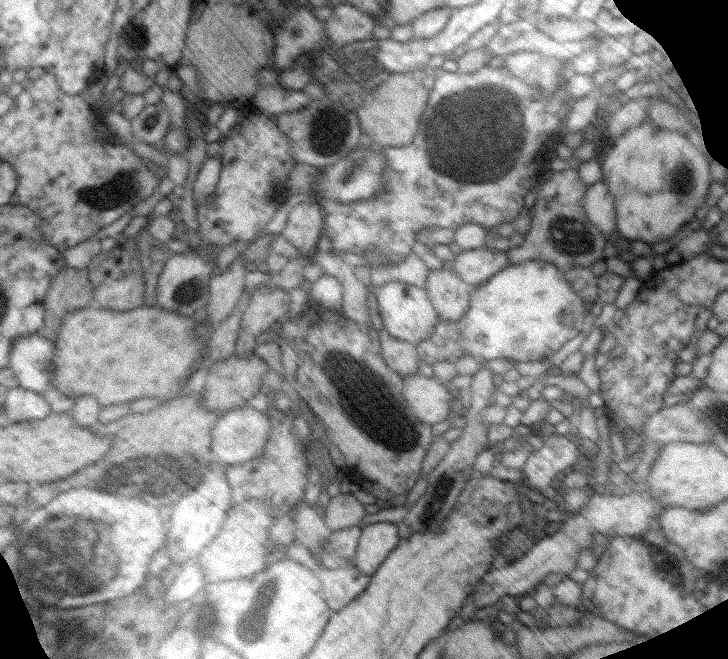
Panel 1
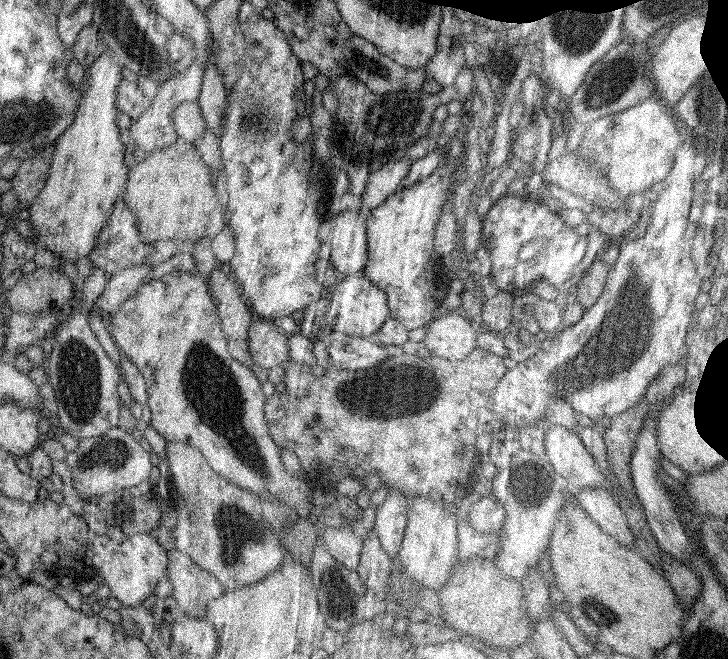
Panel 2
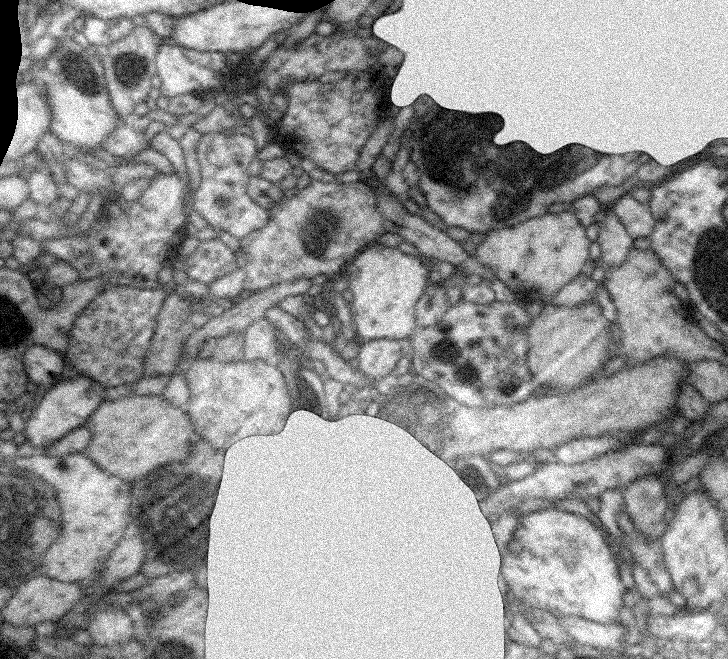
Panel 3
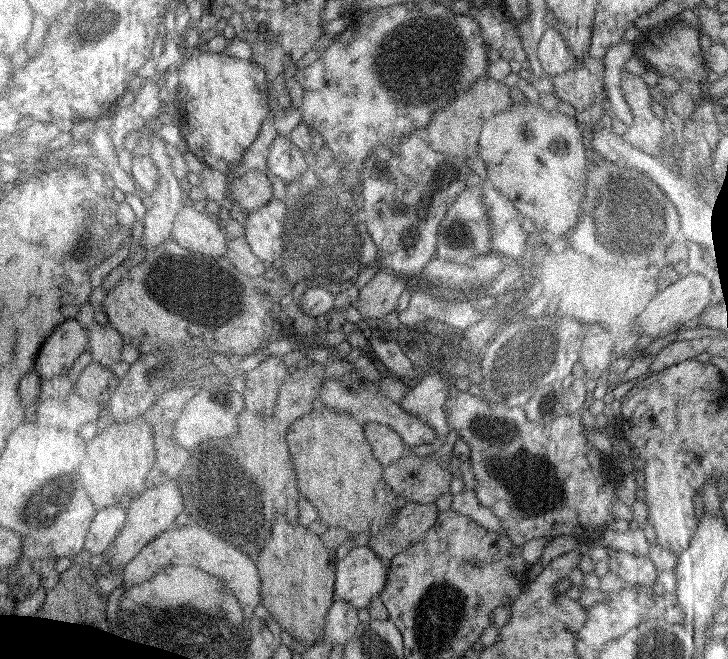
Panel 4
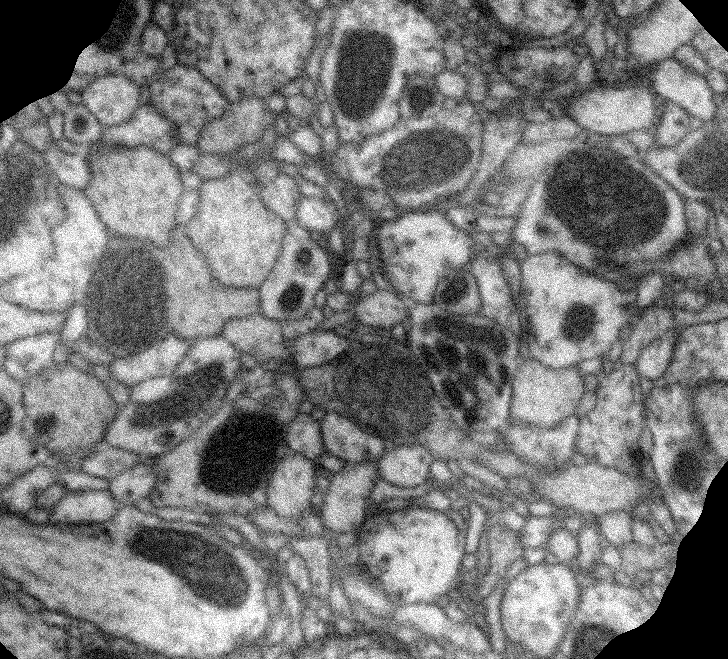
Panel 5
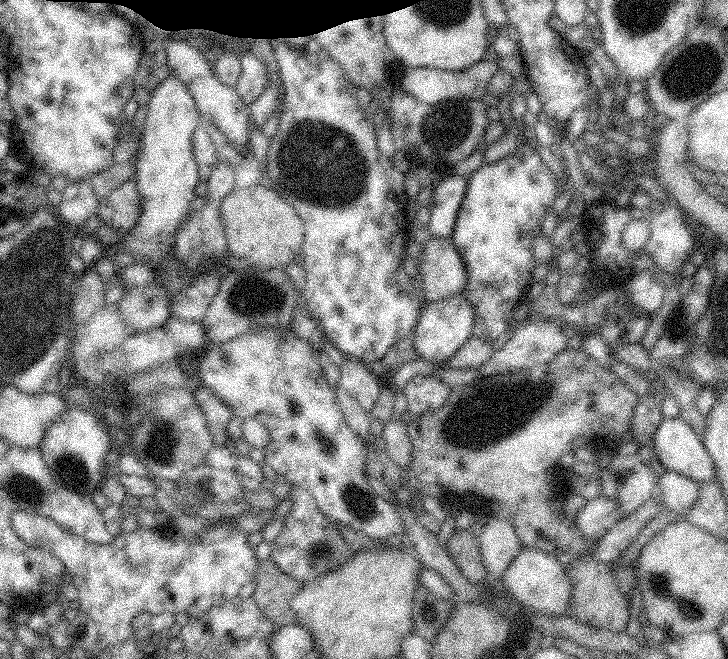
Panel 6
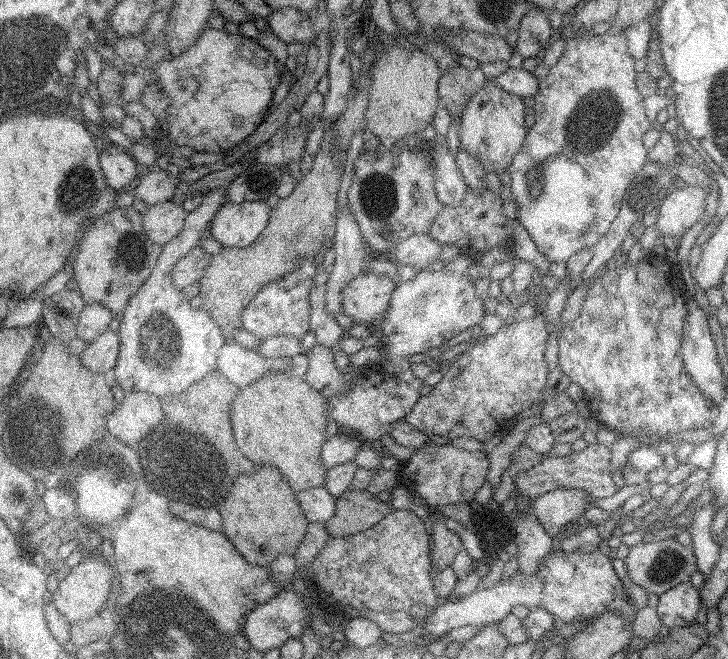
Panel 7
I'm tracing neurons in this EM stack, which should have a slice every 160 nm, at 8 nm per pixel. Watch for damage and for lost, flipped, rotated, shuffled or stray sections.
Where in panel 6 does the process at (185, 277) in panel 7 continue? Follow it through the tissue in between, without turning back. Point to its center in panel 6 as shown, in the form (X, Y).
(475, 354)

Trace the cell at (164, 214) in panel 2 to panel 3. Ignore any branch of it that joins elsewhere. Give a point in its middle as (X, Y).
(566, 343)

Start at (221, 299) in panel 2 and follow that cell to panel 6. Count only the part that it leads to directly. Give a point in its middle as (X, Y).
(356, 417)

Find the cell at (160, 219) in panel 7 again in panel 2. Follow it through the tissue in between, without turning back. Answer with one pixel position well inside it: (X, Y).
(451, 338)

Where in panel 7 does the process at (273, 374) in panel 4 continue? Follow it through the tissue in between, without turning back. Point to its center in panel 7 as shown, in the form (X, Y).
(301, 225)

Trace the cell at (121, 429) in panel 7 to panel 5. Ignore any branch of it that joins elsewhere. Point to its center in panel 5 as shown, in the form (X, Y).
(161, 358)

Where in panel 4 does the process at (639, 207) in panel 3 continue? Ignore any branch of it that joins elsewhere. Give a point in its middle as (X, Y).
(552, 54)

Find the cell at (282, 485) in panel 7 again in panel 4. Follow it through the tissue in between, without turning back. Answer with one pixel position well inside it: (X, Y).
(298, 578)

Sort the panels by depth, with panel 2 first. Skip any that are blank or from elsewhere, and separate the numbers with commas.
2, 6, 1, 4, 5, 3, 7

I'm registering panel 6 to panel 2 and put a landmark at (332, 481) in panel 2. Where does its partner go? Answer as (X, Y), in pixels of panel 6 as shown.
(420, 520)

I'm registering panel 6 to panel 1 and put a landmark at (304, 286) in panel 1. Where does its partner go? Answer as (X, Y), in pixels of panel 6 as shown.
(403, 417)

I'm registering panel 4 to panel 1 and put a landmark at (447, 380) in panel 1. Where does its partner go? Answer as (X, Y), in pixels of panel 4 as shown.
(212, 217)

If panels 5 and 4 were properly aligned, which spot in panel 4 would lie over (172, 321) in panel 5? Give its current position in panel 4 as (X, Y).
(227, 426)

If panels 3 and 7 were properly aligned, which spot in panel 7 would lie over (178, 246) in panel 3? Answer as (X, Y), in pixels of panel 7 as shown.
(467, 504)

